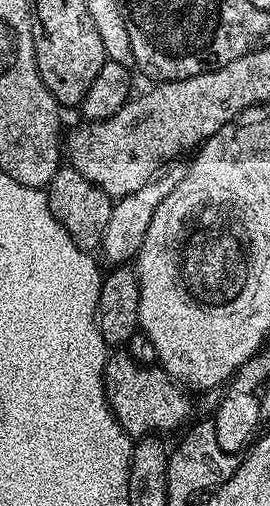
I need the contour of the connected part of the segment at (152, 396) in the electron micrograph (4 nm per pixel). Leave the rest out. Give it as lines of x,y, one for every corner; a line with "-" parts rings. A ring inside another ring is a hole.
128,352
110,353
106,360
105,395
118,424
134,440
161,432
157,430
173,430
189,414
190,395
175,379
160,365
137,362

